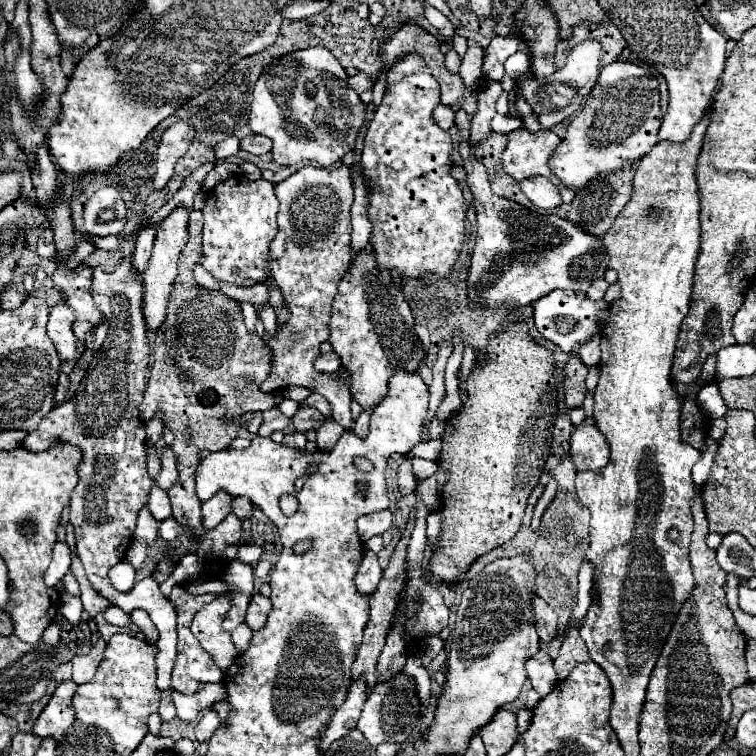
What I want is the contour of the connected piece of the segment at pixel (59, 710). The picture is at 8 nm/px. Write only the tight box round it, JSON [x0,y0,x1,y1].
[33,681,77,741]

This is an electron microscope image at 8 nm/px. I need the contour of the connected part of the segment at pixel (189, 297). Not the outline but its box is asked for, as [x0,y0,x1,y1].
[139,209,283,557]

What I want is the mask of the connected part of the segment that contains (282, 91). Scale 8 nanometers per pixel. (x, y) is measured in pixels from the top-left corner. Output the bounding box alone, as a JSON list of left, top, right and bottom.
[249,47,365,167]

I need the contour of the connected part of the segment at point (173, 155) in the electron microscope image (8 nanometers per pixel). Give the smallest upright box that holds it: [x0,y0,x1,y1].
[153,121,193,191]

